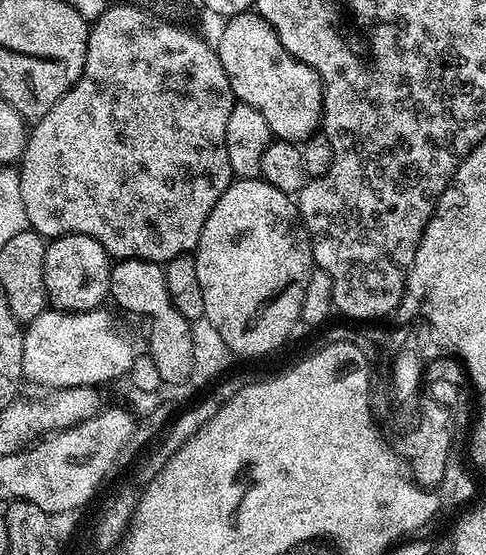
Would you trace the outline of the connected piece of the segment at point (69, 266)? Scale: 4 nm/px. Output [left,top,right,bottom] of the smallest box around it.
[46,234,113,312]

